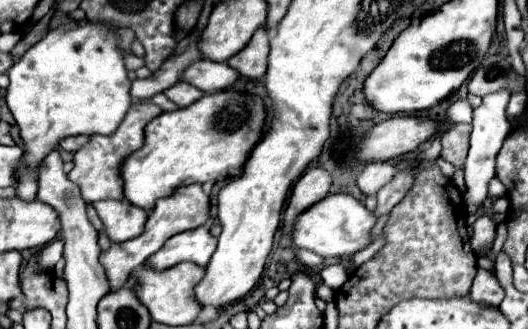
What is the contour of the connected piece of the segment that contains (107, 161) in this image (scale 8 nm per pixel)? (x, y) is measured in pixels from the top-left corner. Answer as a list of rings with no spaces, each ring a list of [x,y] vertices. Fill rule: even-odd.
[[[135,102],[127,116],[123,118],[123,122],[119,124],[119,128],[115,130],[115,134],[111,136],[101,136],[95,134],[91,136],[89,144],[85,144],[85,148],[77,150],[73,156],[73,170],[69,172],[69,180],[73,180],[79,188],[81,194],[87,202],[97,202],[97,200],[105,200],[105,198],[115,198],[115,200],[123,200],[123,180],[121,180],[121,164],[125,162],[125,158],[129,154],[133,154],[135,150],[139,150],[143,146],[143,138],[145,138],[145,126],[159,116],[163,110],[155,104],[149,102]]]

